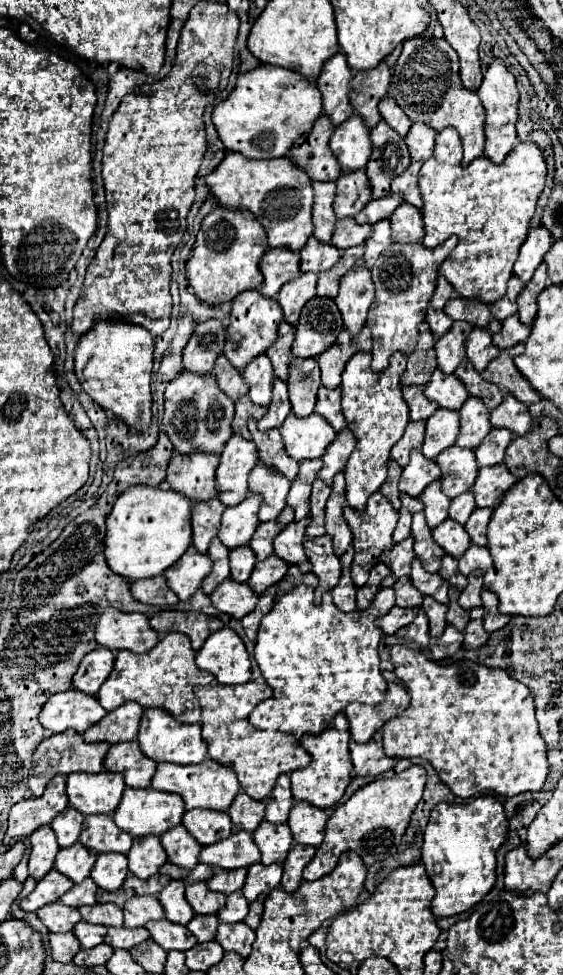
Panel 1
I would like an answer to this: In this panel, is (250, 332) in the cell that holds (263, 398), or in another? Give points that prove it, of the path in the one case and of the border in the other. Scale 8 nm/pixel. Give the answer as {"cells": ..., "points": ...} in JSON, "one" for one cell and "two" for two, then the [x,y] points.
{"cells":"two","points":[[241,373],[244,371],[244,368],[246,368],[246,366],[252,360],[254,360],[254,358],[257,358],[260,354],[266,353]]}

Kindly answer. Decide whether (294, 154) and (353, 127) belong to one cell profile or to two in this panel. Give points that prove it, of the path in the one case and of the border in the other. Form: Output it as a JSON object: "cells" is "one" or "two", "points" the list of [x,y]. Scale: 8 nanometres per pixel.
{"cells":"two","points":[[335,127],[334,133],[330,138],[329,145],[332,149],[332,152],[334,153],[334,156],[338,159],[339,165],[342,165],[343,173]]}

